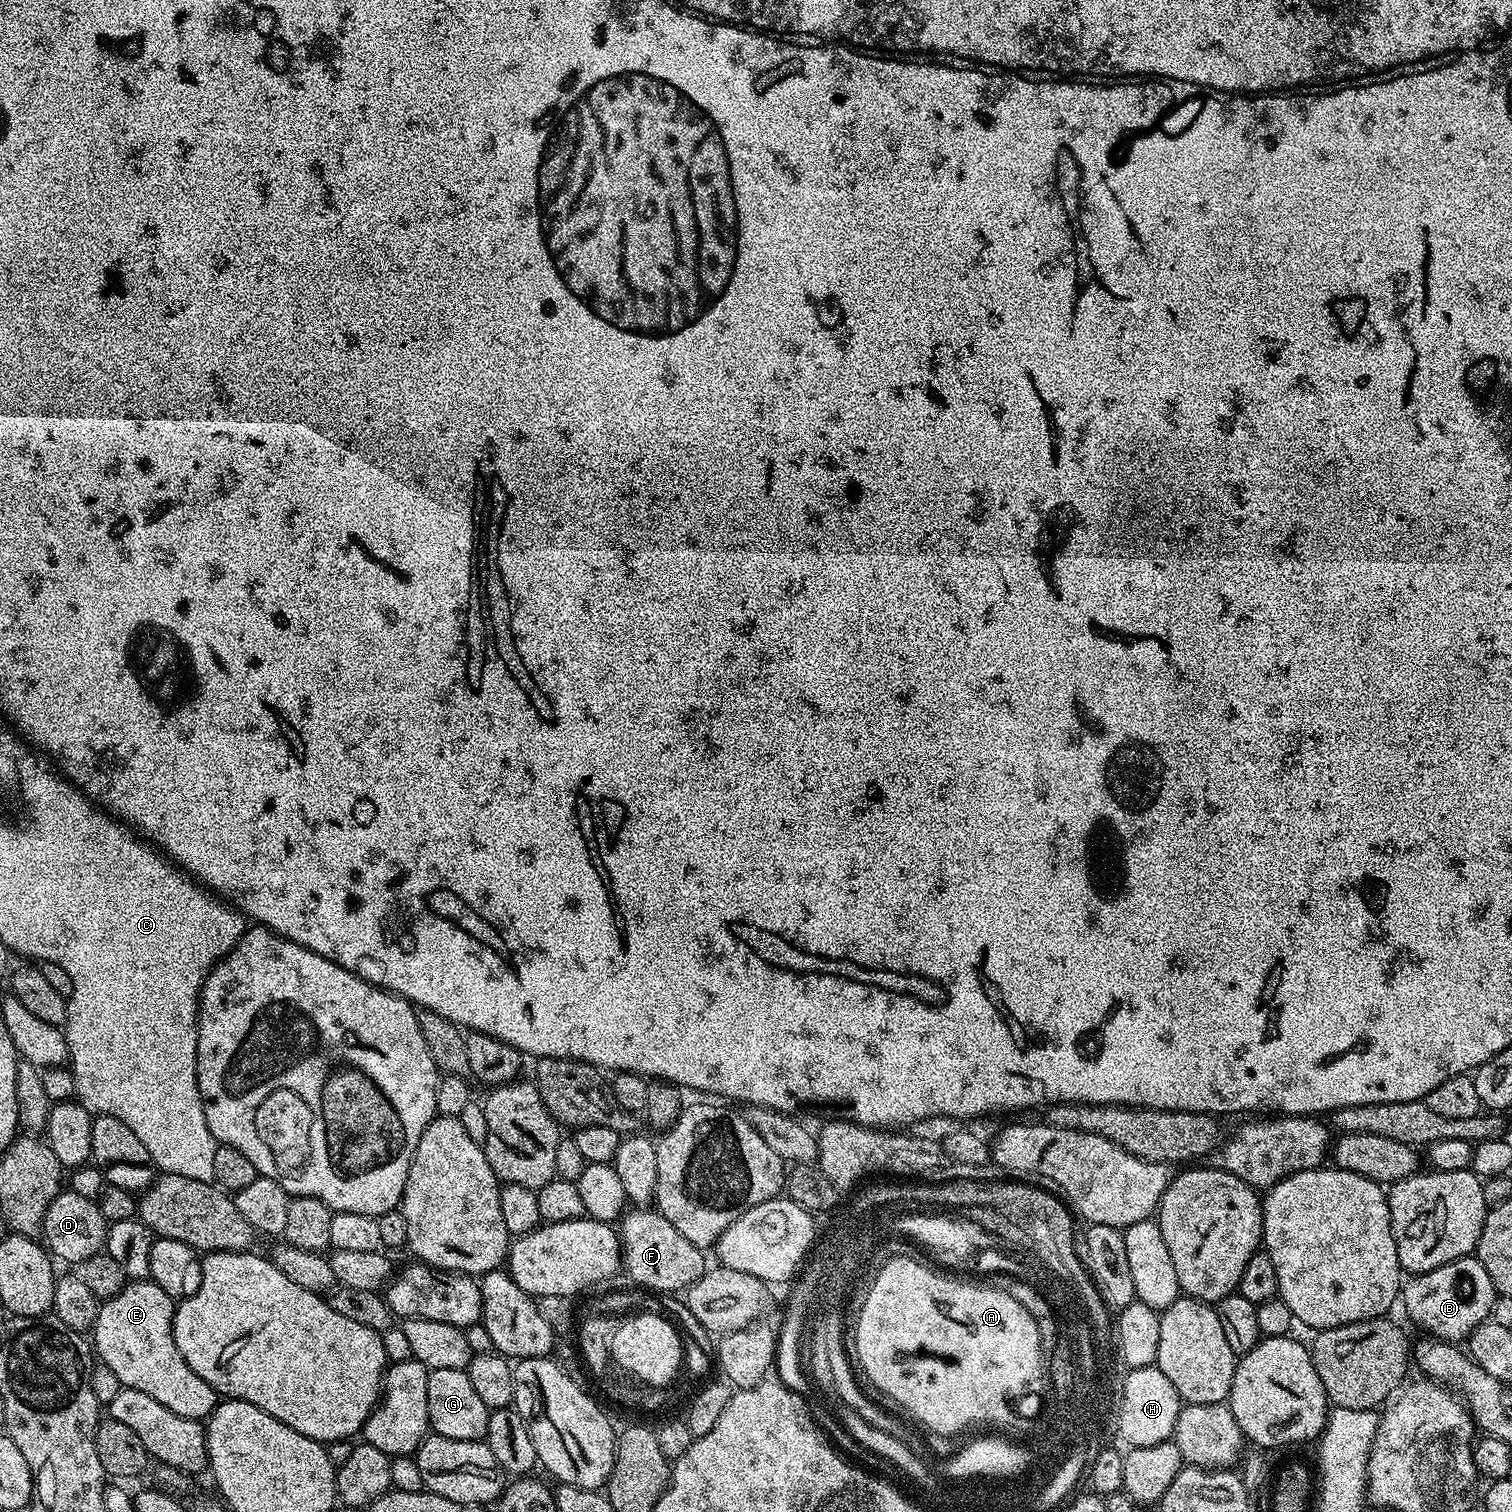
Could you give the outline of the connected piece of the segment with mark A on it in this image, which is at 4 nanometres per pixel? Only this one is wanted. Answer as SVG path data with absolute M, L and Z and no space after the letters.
M898 1254L895 1257L897 1264L890 1265L890 1268L886 1270L884 1276L880 1276L876 1282L874 1282L874 1287L872 1290L872 1296L866 1297L866 1306L864 1308L864 1320L859 1320L858 1322L858 1332L854 1336L854 1342L856 1342L856 1352L860 1355L860 1364L864 1367L864 1372L868 1375L868 1380L881 1392L884 1396L889 1396L896 1404L901 1404L914 1419L920 1424L925 1424L932 1432L937 1432L940 1436L952 1436L955 1432L960 1432L963 1428L968 1428L971 1424L984 1424L992 1425L996 1420L1008 1420L1008 1408L1004 1408L1004 1392L1020 1392L1022 1390L1027 1390L1027 1388L1032 1388L1038 1383L1038 1378L1040 1376L1040 1356L1036 1352L1036 1333L1038 1332L1038 1326L1035 1324L1035 1318L1033 1318L1030 1313L1028 1313L1016 1300L1008 1300L1008 1296L1000 1296L1000 1292L991 1292L986 1286L978 1286L974 1282L969 1282L968 1284L964 1280L956 1280L951 1275L946 1277L944 1280L938 1279L938 1274L931 1267L928 1268L924 1264L919 1264L916 1260L911 1260L910 1257L904 1254Z

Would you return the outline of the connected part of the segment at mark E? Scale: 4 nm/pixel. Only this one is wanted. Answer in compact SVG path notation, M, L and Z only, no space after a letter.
M151 1279L129 1282L121 1292L101 1303L96 1327L90 1333L94 1352L99 1363L114 1370L123 1387L150 1394L154 1402L162 1402L166 1410L174 1410L174 1414L182 1414L182 1418L203 1421L216 1409L218 1394L198 1378L186 1358L182 1358L172 1333L174 1313L176 1304L162 1286L152 1283Z

